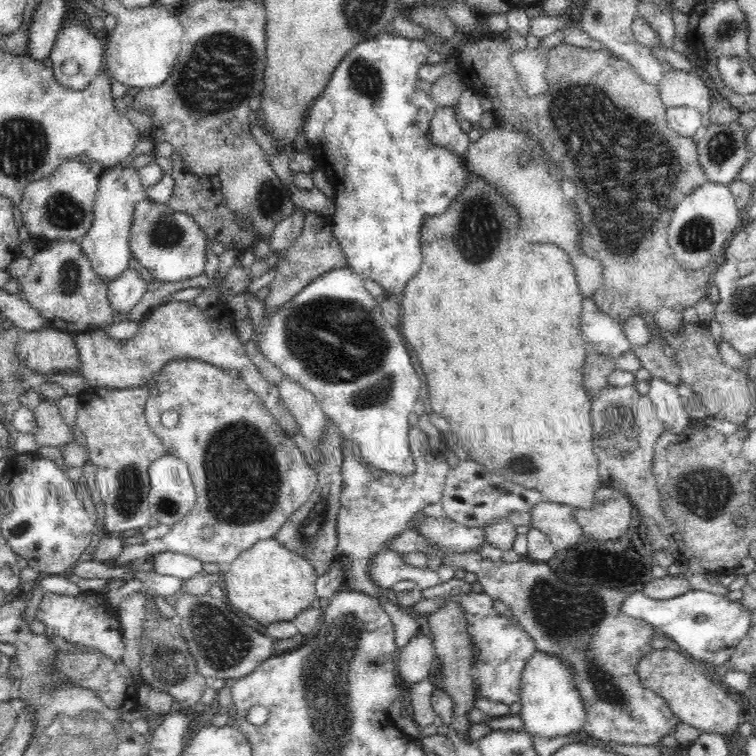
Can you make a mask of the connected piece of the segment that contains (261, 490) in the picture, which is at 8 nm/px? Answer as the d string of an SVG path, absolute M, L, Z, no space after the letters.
M172 360L164 365L164 368L152 378L150 386L150 396L147 398L145 404L145 419L147 420L148 427L161 439L161 443L165 446L167 454L172 454L182 459L188 465L189 472L191 473L191 479L196 491L196 502L190 509L190 512L186 516L174 525L169 527L169 530L165 535L160 538L145 540L142 544L132 544L124 546L122 552L114 560L111 566L129 566L134 562L146 563L149 558L153 558L155 555L161 552L173 551L178 554L188 554L189 556L195 556L202 560L202 563L216 563L220 565L223 570L229 566L239 556L239 554L248 550L255 542L259 540L266 540L272 538L280 526L284 524L306 500L313 493L313 490L317 485L317 472L311 467L308 467L306 459L304 459L304 453L298 448L294 440L282 431L278 420L270 414L268 409L263 406L262 401L258 398L257 394L254 394L250 390L250 387L246 384L246 381L238 376L230 376L228 371L222 370L217 366L214 366L208 362L202 362L200 360Z

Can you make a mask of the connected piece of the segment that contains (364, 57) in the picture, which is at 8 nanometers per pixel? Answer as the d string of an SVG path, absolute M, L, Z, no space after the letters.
M384 30L371 38L365 38L364 42L359 42L349 53L340 61L337 68L334 69L333 77L330 78L330 84L326 86L325 92L316 98L316 102L310 106L308 116L303 130L303 146L314 148L314 159L317 166L320 167L327 176L328 182L334 186L336 192L334 202L335 211L332 215L332 226L334 236L338 239L344 254L347 258L347 266L364 281L372 279L374 282L384 287L385 294L399 296L405 291L406 284L417 273L422 264L421 246L421 226L426 216L438 216L445 213L446 209L456 200L460 192L466 190L466 186L470 184L470 174L474 174L472 167L468 165L466 159L458 157L456 151L450 151L444 145L434 143L434 139L430 137L430 123L434 118L436 105L429 93L422 91L416 87L418 82L418 70L428 62L431 50L426 42L416 39L402 38L400 35L393 35L388 30Z

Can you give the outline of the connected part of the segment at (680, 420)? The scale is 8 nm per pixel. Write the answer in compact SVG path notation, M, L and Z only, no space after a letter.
M650 379L649 397L655 406L658 419L672 431L682 430L689 422L682 396L678 386L664 382L662 379Z

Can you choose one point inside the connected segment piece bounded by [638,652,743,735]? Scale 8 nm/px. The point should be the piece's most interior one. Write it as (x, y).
(691, 695)

